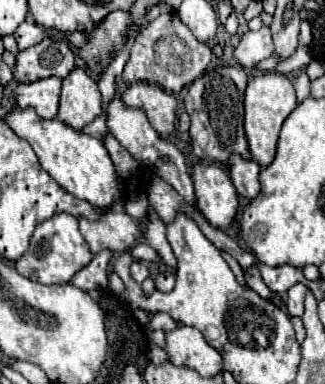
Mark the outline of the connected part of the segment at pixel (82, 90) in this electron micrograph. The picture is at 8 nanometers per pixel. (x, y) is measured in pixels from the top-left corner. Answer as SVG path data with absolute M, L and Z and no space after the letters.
M74 69L62 83L58 119L74 129L82 129L100 115L102 95L98 83L84 69Z

